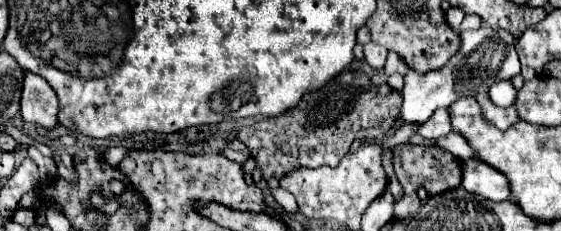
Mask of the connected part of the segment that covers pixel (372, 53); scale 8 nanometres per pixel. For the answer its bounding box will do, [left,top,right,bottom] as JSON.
[364,43,388,69]

